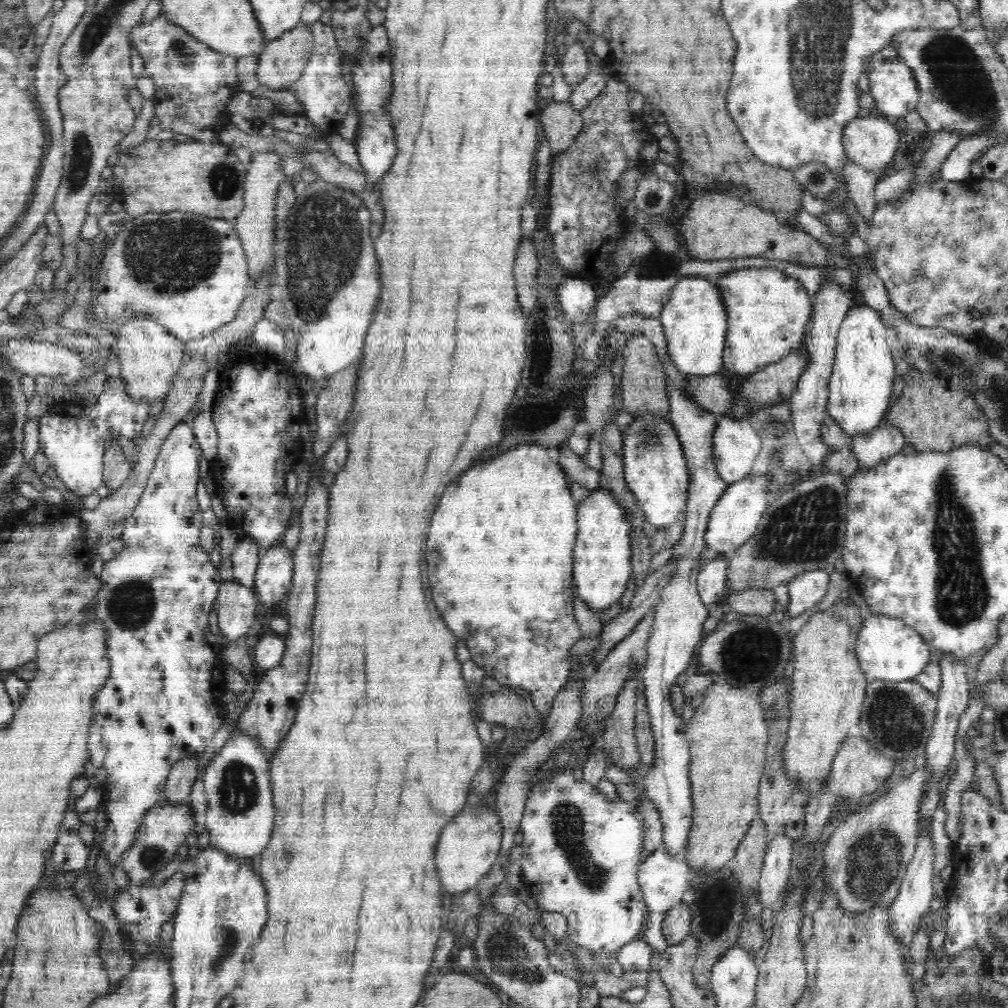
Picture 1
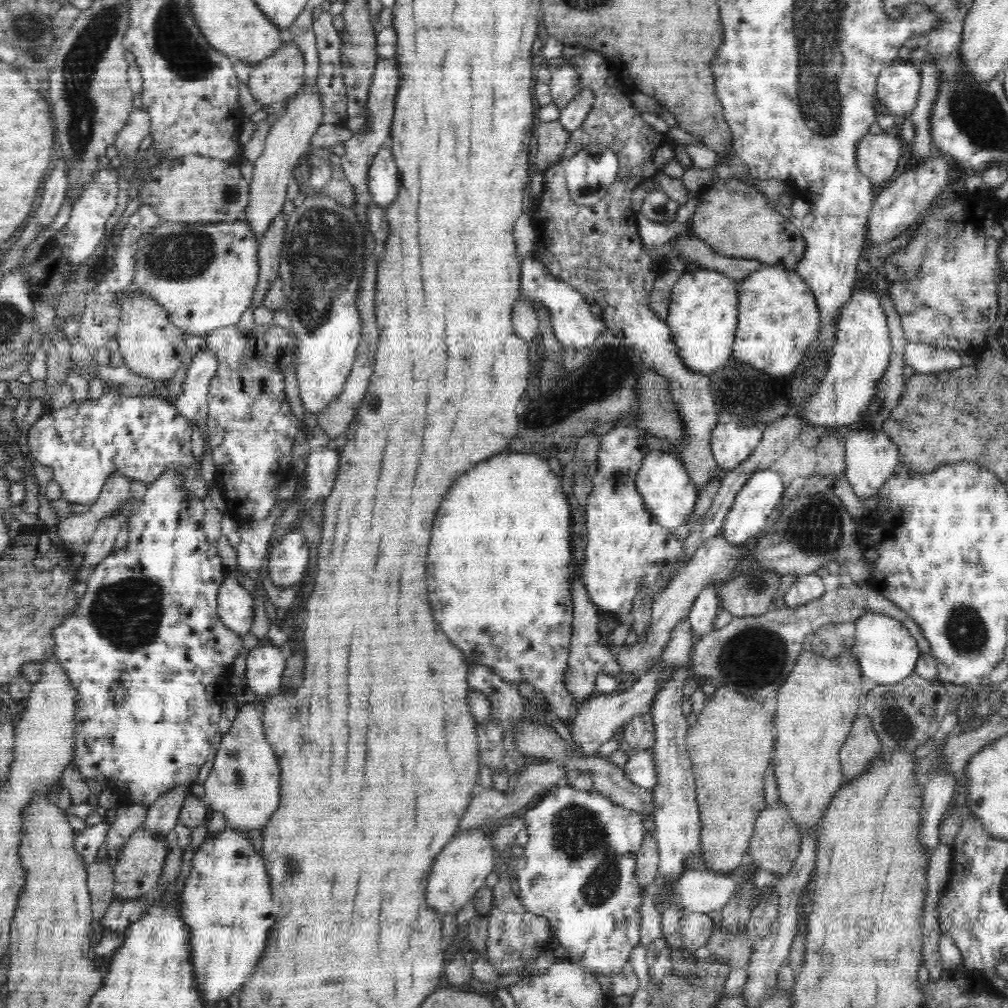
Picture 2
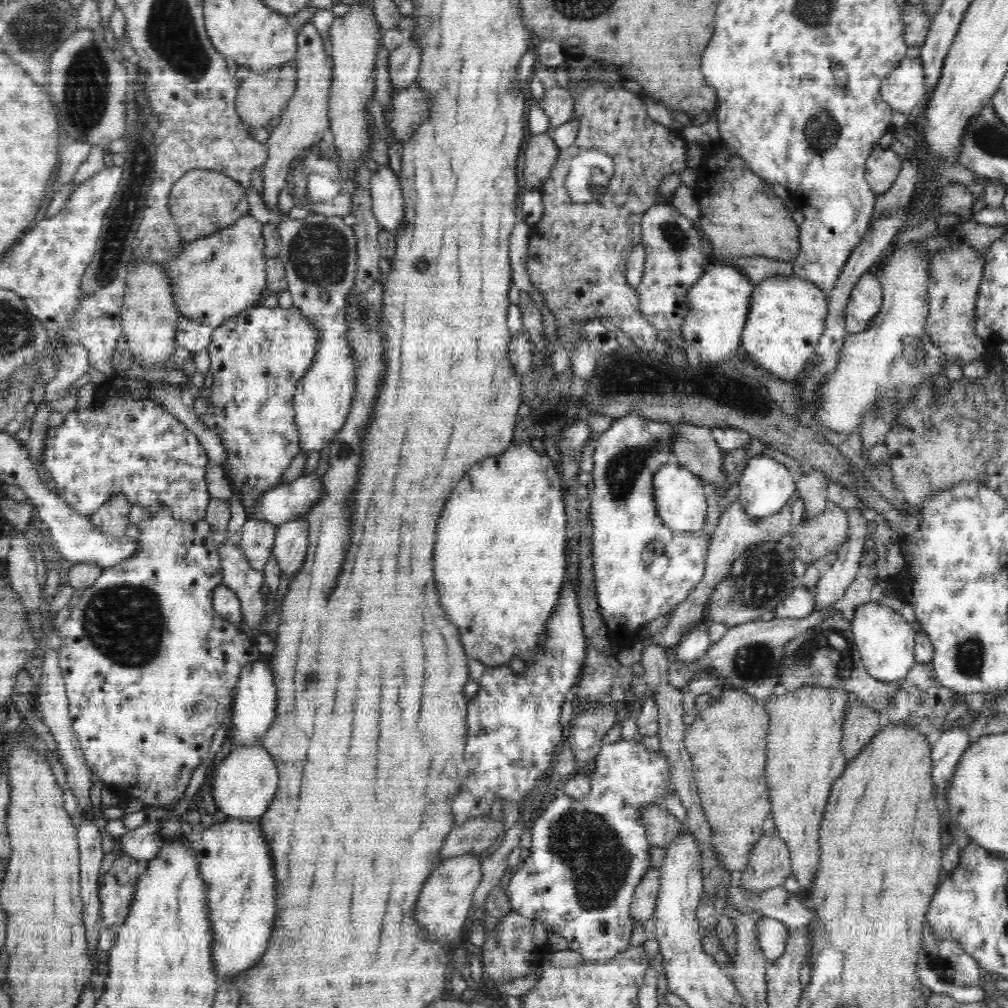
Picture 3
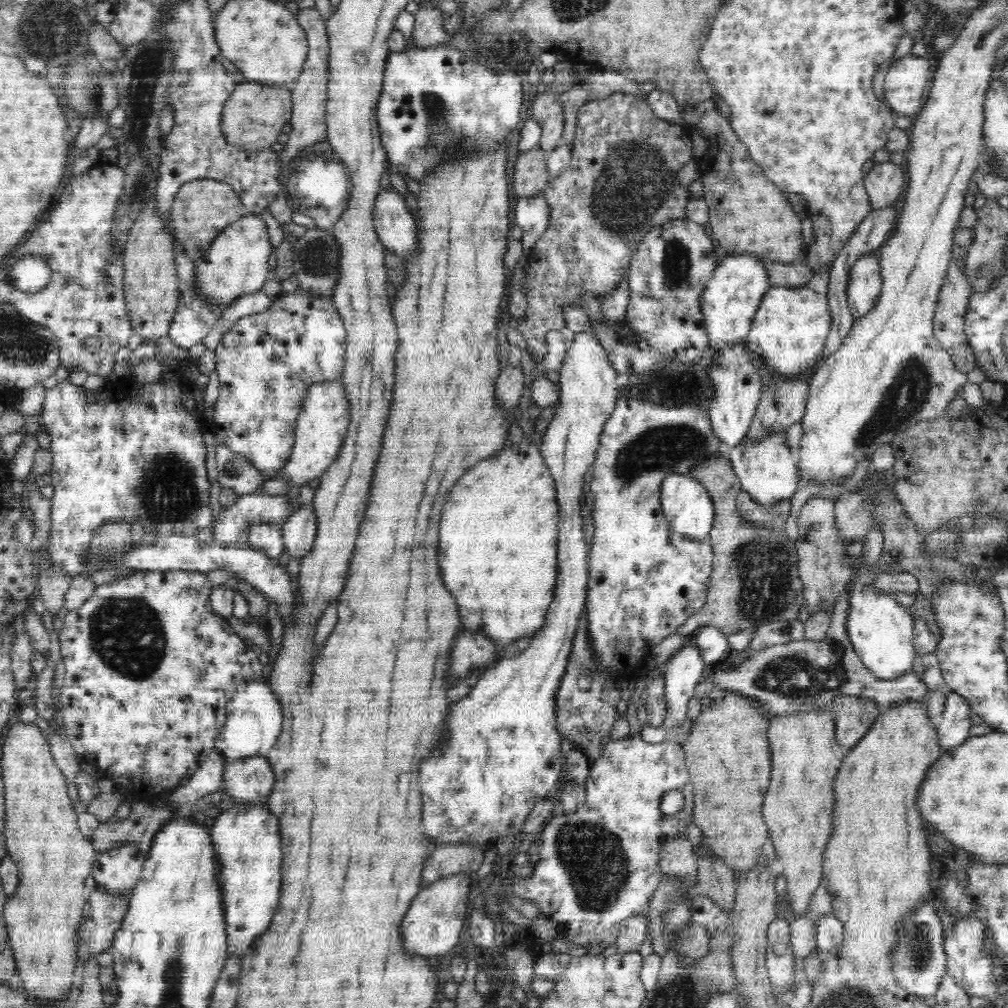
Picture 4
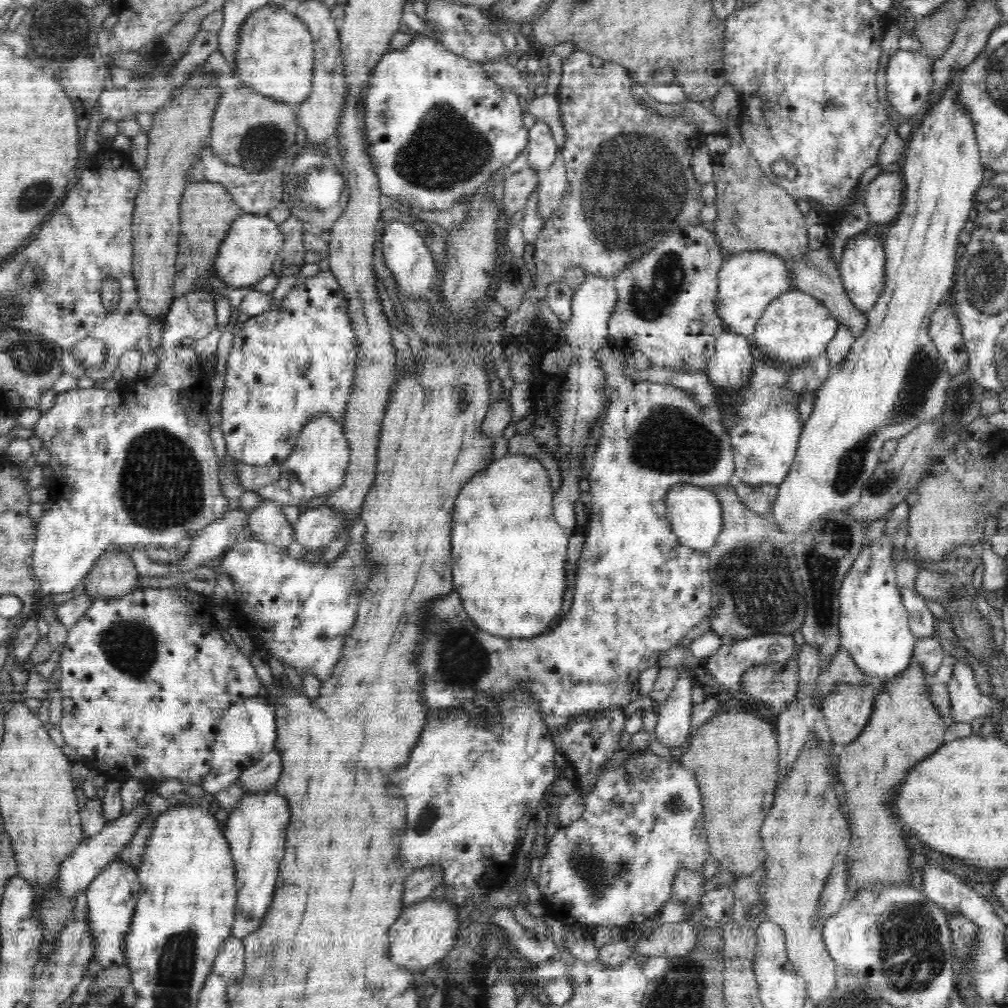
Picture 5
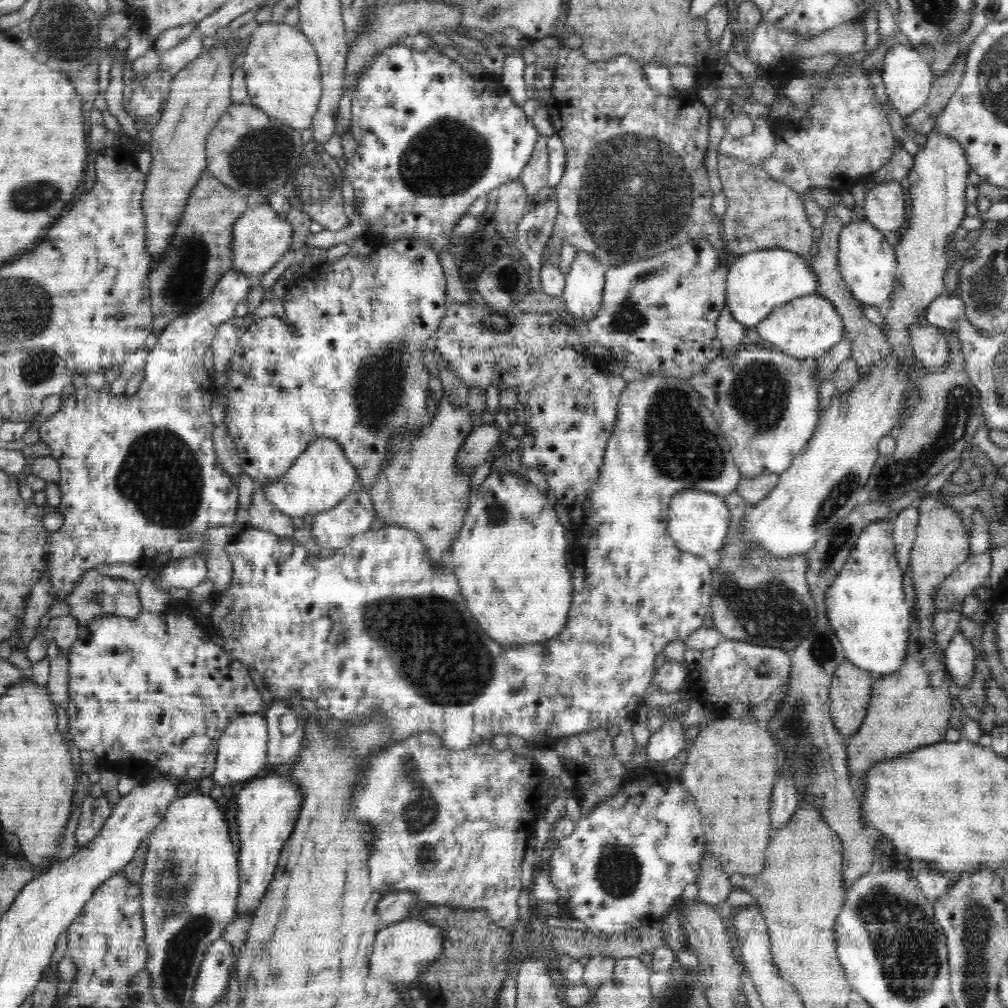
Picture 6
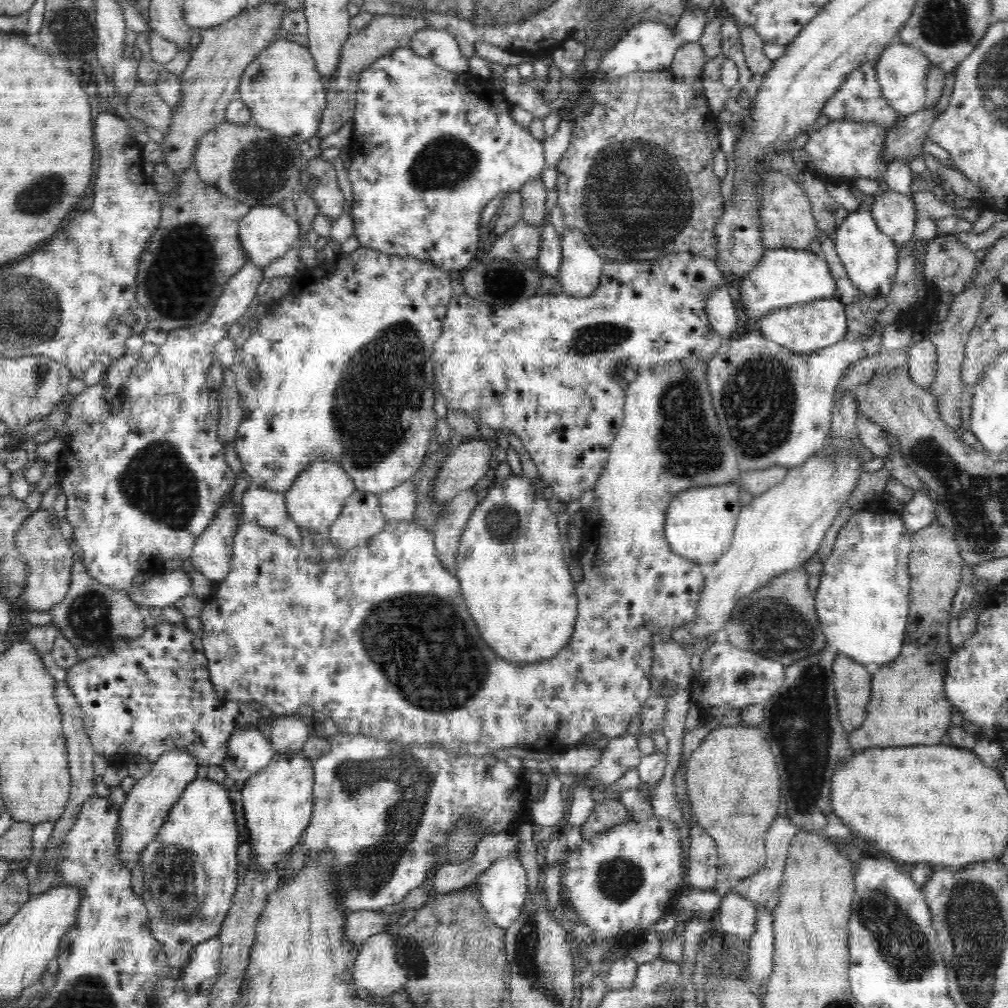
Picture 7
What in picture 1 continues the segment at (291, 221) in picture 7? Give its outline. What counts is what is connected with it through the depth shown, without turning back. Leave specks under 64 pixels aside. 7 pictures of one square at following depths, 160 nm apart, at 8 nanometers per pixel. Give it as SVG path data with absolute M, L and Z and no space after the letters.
M168 212L168 214L147 213L137 218L128 218L125 223L121 227L122 230L117 234L117 239L113 242L113 245L105 251L99 275L97 276L99 281L98 298L97 304L94 306L94 312L99 322L116 322L116 324L123 325L128 322L129 318L142 314L158 321L178 340L189 341L206 336L206 334L210 334L216 328L220 328L236 318L238 308L240 308L240 304L248 294L251 278L250 273L248 273L246 253L244 252L244 247L242 247L240 237L238 237L238 233L234 229L233 221L228 222L223 219L209 218L202 214Z

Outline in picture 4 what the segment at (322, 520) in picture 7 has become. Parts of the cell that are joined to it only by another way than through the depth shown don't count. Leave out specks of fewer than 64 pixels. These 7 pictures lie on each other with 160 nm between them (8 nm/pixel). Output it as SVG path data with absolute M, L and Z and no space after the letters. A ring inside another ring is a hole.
M328 380L318 382L308 388L308 394L304 396L302 408L297 418L295 441L290 458L273 478L284 478L290 486L303 486L316 478L324 476L324 472L330 468L330 464L336 460L344 436L349 426L349 404L341 380ZM217 441L215 458L219 472L218 481L222 488L232 489L238 496L259 492L266 482L260 470L245 457L232 452L225 444Z

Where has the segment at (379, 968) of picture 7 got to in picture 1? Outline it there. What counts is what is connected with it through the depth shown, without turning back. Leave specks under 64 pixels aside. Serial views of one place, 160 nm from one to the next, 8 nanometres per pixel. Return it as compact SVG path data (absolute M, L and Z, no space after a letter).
M495 807L460 810L452 822L444 826L436 846L435 867L444 892L454 895L474 889L500 858L501 840L502 827Z

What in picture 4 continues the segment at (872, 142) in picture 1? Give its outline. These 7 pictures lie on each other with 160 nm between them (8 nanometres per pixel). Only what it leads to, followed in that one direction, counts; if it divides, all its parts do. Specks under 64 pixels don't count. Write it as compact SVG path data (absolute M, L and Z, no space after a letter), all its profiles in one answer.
M891 163L870 164L863 180L872 209L894 206L904 191L904 172L901 166Z

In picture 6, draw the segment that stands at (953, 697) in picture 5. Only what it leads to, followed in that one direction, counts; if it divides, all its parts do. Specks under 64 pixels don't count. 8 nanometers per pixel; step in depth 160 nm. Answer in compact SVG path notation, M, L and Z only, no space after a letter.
M958 631L943 652L948 676L954 684L954 688L962 691L970 688L976 660L976 650L973 649L972 642Z

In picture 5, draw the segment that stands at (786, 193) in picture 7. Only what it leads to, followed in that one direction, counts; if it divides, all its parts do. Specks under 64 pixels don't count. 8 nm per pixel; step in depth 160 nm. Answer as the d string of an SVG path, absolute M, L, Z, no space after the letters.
M725 85L713 97L712 115L724 121L724 128L718 134L730 139L730 149L718 154L714 161L716 184L715 205L718 219L714 222L714 234L725 255L746 251L768 251L780 255L792 263L810 251L808 247L808 223L798 209L796 199L780 186L772 183L746 146L738 126L731 124L728 114L739 106L738 91Z

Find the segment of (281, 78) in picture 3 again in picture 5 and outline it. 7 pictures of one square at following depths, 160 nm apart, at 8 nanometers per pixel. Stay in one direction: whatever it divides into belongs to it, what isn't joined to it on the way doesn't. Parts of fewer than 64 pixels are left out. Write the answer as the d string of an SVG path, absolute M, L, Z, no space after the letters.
M242 84L234 90L224 90L212 118L208 145L218 159L230 166L242 167L252 174L272 169L278 157L284 156L297 143L297 108L262 96Z

